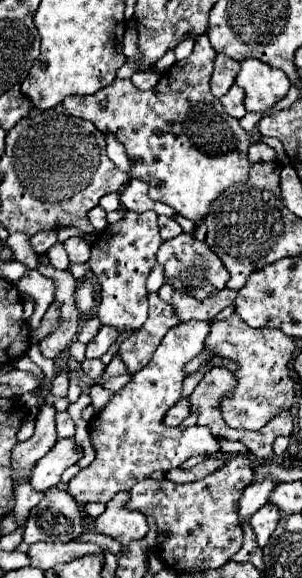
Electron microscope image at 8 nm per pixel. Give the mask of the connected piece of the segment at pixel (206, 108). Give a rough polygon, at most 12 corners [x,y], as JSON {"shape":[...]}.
{"shape":[[209,37],[149,91],[63,101],[131,177],[197,223],[249,179],[251,139],[209,89]]}

